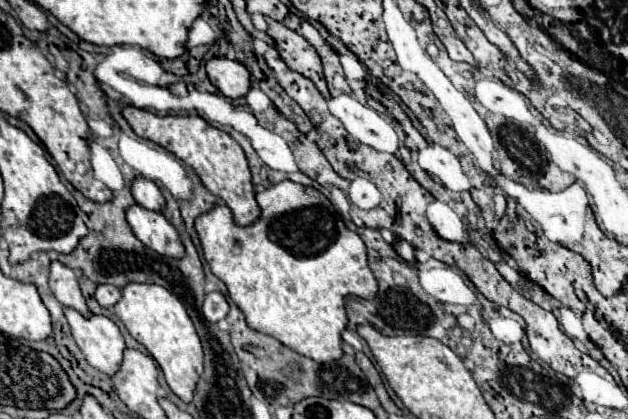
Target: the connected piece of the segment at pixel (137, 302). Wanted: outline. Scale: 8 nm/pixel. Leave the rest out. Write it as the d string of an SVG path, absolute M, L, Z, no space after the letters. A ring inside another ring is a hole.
M129 283L123 287L123 297L115 303L113 309L133 339L145 345L151 357L159 363L171 391L181 401L189 403L203 373L203 347L183 303L161 285Z

